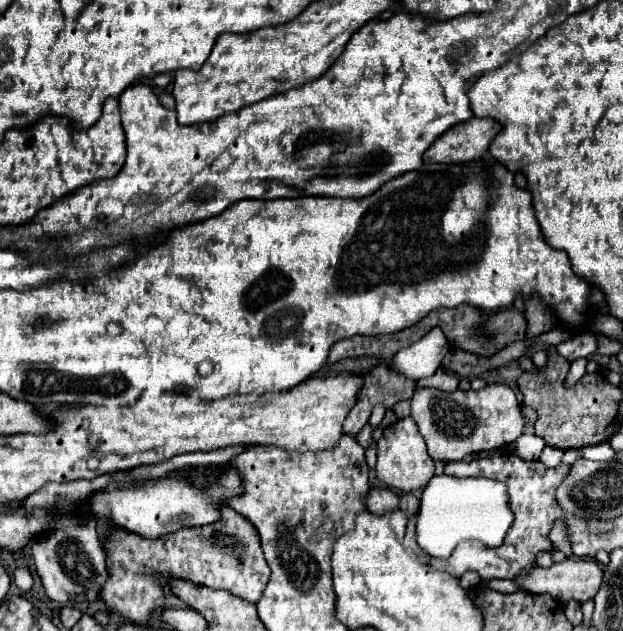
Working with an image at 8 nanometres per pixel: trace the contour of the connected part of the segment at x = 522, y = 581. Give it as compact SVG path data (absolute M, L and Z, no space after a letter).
M567 557L561 563L553 563L549 569L535 565L527 577L519 577L515 583L529 589L529 593L549 593L559 603L567 603L569 599L585 603L599 591L601 577L597 561Z

